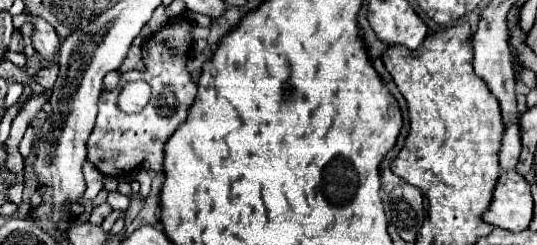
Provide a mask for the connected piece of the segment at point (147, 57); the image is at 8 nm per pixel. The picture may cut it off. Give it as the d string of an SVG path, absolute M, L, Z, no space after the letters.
M184 18L170 20L162 30L154 32L142 46L142 60L146 62L146 70L130 70L122 74L120 84L128 84L134 80L146 80L152 86L152 98L148 106L140 114L126 114L118 110L118 94L116 90L104 90L98 100L98 118L96 126L88 138L88 160L102 174L122 176L132 172L144 160L150 162L154 172L162 172L164 164L164 144L176 132L176 128L186 120L188 108L196 98L196 84L190 80L186 70L188 50L192 46L190 24Z

